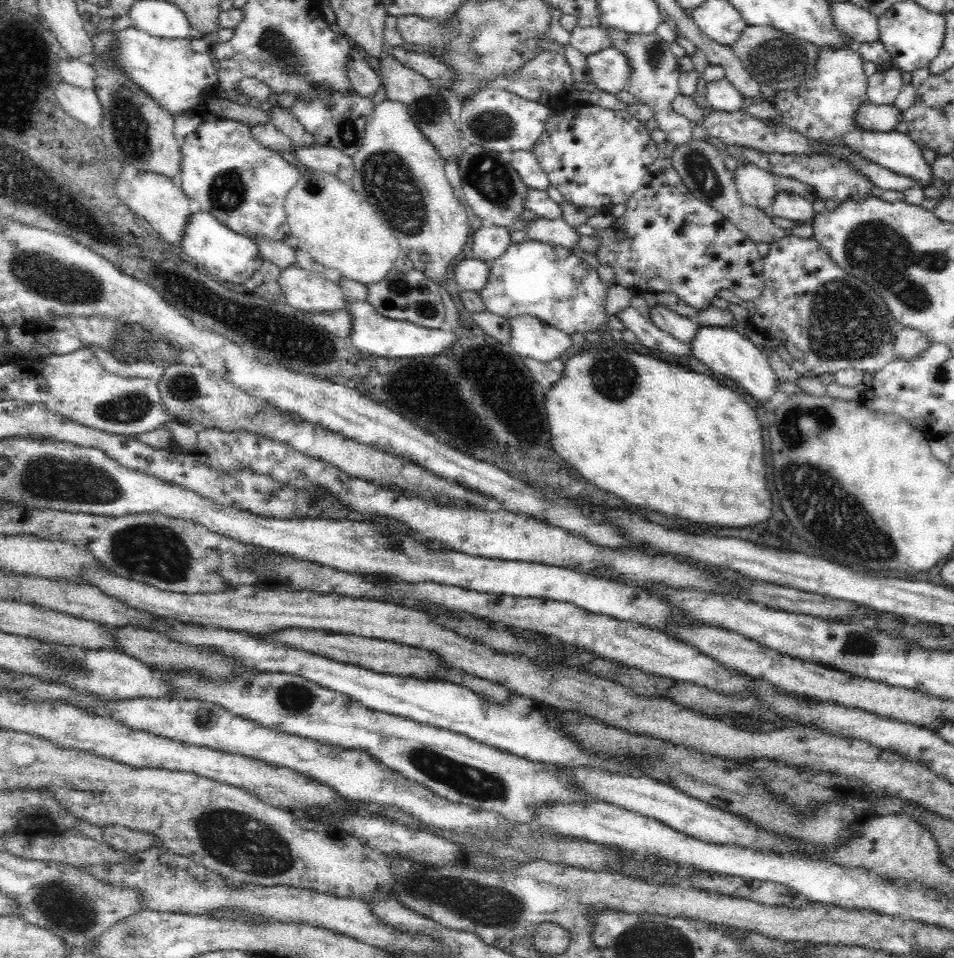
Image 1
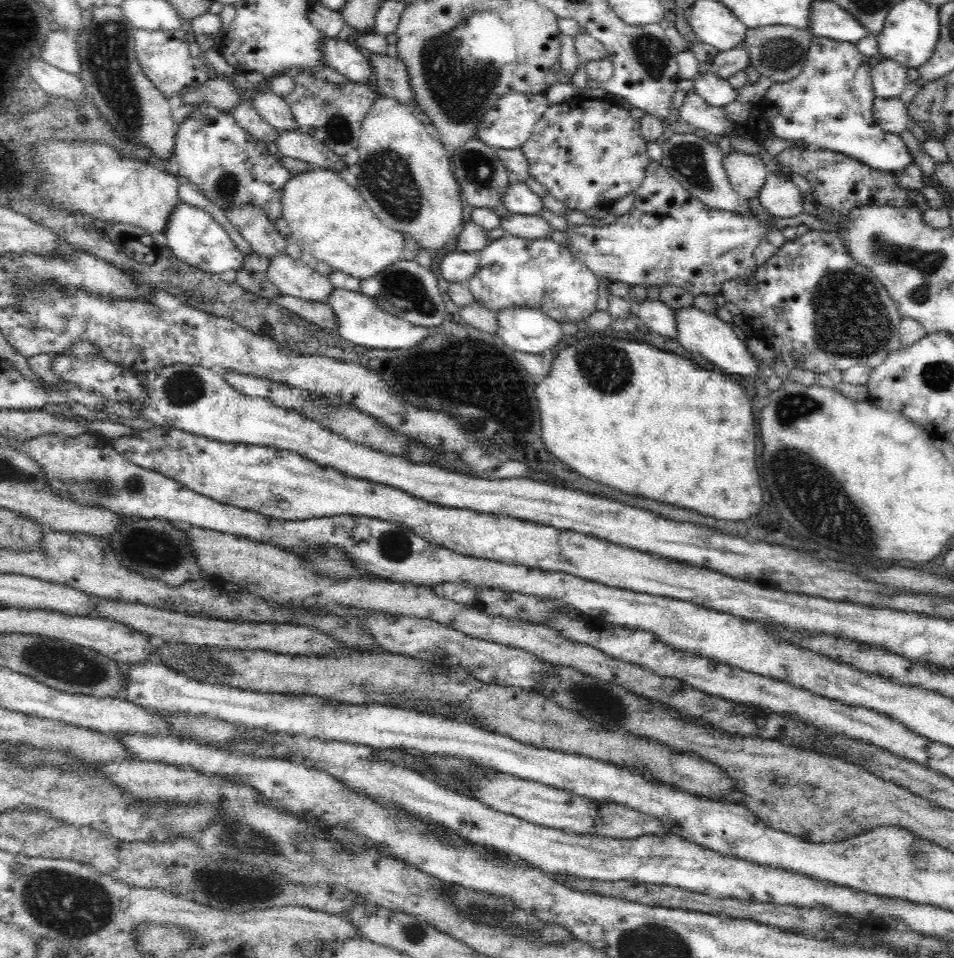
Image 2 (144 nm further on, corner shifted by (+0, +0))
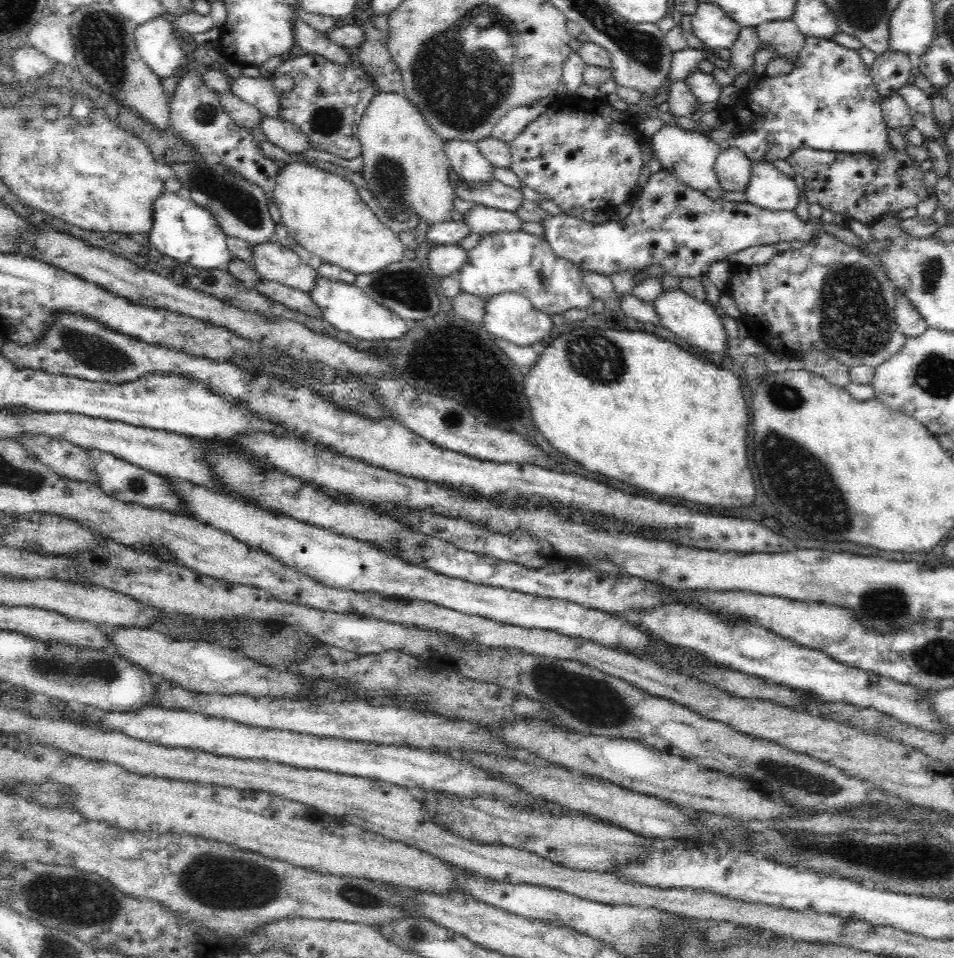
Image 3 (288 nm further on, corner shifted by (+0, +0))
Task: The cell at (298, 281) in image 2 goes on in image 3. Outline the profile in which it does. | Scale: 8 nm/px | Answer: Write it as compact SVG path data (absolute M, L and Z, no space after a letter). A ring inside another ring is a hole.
M276 240L252 246L254 268L262 280L278 282L292 290L310 294L316 284L318 272L308 266L294 250L278 244Z

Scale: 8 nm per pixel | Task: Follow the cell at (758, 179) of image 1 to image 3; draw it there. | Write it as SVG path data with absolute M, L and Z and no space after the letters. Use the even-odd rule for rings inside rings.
M724 148L714 166L724 192L746 192L754 162L740 148Z

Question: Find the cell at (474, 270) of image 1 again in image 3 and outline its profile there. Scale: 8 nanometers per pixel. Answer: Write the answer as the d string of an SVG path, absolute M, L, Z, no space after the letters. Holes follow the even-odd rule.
M460 244L436 246L428 254L428 268L436 280L446 278L446 276L456 276L456 272L460 272L460 268L466 262L468 262L468 252Z

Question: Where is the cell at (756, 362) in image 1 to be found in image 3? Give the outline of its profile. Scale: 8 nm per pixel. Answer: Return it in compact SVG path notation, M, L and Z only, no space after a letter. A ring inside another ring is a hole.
M662 290L660 296L652 302L654 310L662 322L664 328L668 328L670 332L674 332L678 338L682 338L684 342L698 346L700 350L708 350L710 352L720 352L726 354L726 330L720 318L720 312L716 308L712 308L706 300L696 300L690 294L686 294L684 290Z

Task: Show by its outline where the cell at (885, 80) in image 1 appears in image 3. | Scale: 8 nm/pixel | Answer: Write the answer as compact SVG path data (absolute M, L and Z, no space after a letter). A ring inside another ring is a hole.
M884 52L880 58L876 58L870 76L880 92L880 96L888 98L892 94L896 94L900 90L900 86L908 84L910 74L916 66L916 60L912 60L906 54L898 54L898 52Z

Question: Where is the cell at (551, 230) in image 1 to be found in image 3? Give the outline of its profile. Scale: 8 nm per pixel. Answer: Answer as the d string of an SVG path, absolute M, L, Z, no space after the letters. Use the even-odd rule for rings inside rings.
M474 206L464 214L464 224L470 226L472 234L496 234L496 232L522 232L524 222L512 214L498 208Z

